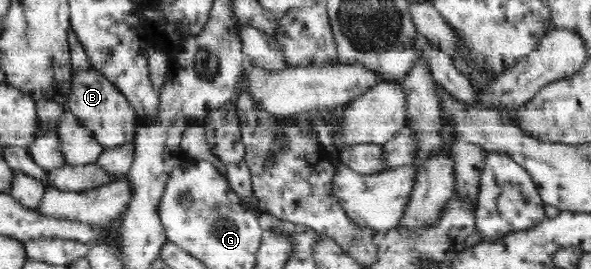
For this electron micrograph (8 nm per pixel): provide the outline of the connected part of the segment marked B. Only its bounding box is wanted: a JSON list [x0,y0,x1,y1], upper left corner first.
[68,64,140,149]

